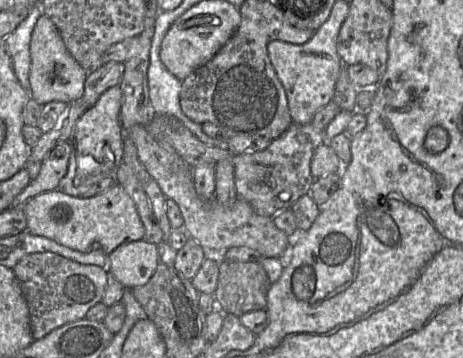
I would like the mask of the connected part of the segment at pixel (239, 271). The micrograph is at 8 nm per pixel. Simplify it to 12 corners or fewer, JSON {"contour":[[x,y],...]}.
{"contour":[[219,260],[214,297],[223,314],[266,308],[259,262]]}

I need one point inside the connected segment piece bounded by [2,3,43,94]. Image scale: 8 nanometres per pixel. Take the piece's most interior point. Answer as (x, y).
(17, 43)

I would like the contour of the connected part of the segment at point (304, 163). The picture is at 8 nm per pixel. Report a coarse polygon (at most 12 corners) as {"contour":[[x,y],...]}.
{"contour":[[292,122],[234,155],[238,198],[274,217],[309,194],[324,131]]}

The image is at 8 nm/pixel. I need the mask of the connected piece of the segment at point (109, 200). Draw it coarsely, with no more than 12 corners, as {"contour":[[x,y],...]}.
{"contour":[[117,182],[29,199],[26,231],[83,253],[145,236]]}

